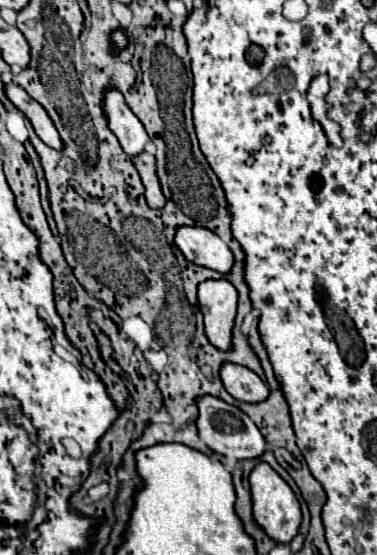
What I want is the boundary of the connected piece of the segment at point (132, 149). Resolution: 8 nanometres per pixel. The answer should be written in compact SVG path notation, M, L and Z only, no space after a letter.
M116 89L106 91L104 111L108 117L108 127L118 137L124 153L130 157L144 153L146 145L150 143L150 137L148 137L144 125L140 123L140 119L124 103L124 97L120 91L116 91Z

